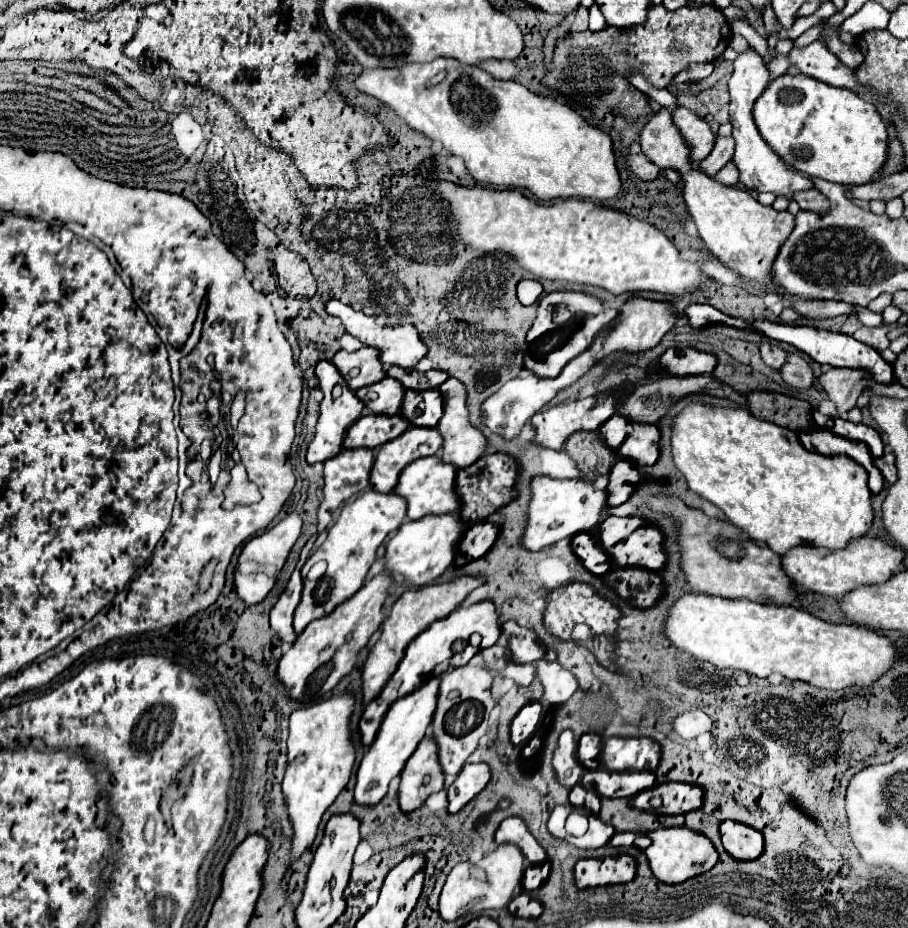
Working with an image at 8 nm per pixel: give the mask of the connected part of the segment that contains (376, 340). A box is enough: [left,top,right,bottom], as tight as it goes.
[325,300,427,368]

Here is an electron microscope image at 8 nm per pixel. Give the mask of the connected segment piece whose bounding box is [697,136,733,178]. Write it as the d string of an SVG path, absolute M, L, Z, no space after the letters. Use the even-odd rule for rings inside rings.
M717 136L711 154L709 154L703 162L699 162L697 168L699 168L701 172L705 172L707 176L713 178L731 158L733 158L733 138Z

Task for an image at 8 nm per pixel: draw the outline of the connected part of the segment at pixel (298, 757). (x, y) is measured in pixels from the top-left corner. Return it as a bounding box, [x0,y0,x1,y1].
[283,692,355,864]

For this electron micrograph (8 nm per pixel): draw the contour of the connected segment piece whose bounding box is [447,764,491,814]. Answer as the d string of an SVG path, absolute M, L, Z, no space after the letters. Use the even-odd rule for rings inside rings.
M465 764L459 772L457 780L449 786L449 806L447 812L455 814L459 812L473 796L477 796L489 782L489 766L487 764Z

